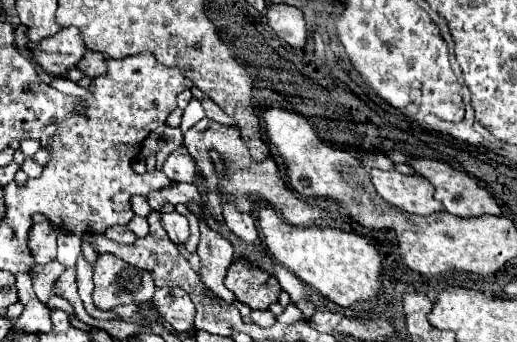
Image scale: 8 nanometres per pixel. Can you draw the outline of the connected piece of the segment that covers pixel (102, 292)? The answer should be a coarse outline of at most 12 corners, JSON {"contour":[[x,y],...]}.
{"contour":[[98,254],[94,306],[148,302],[150,272]]}

